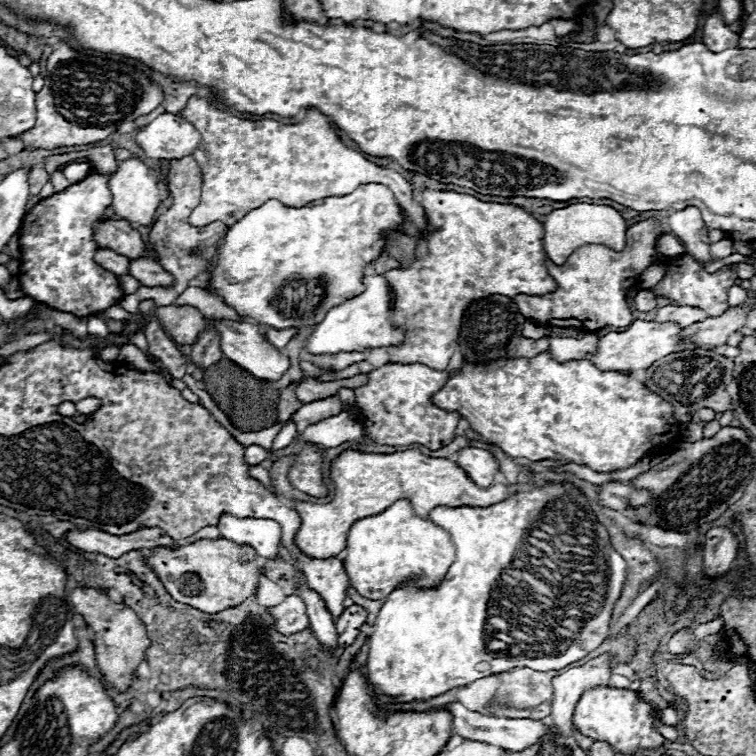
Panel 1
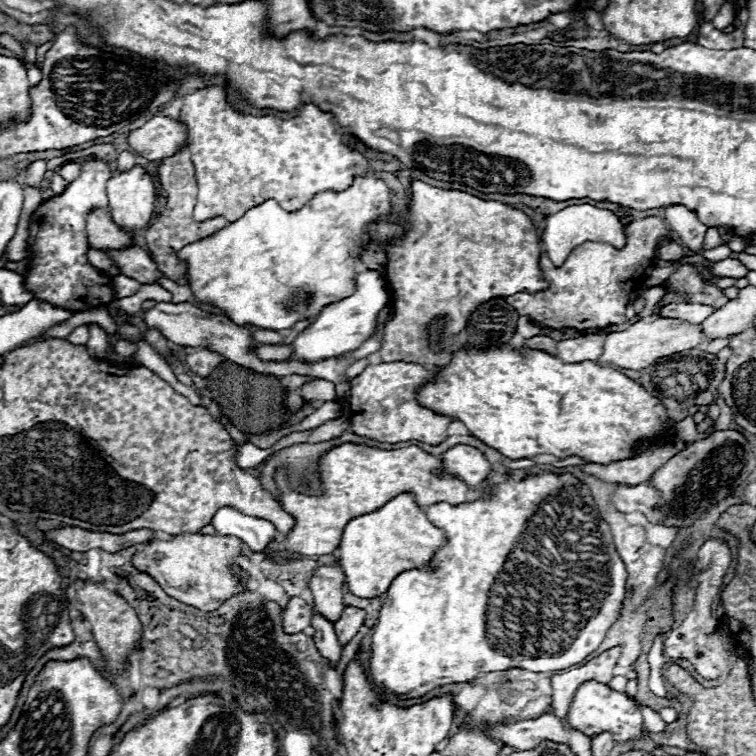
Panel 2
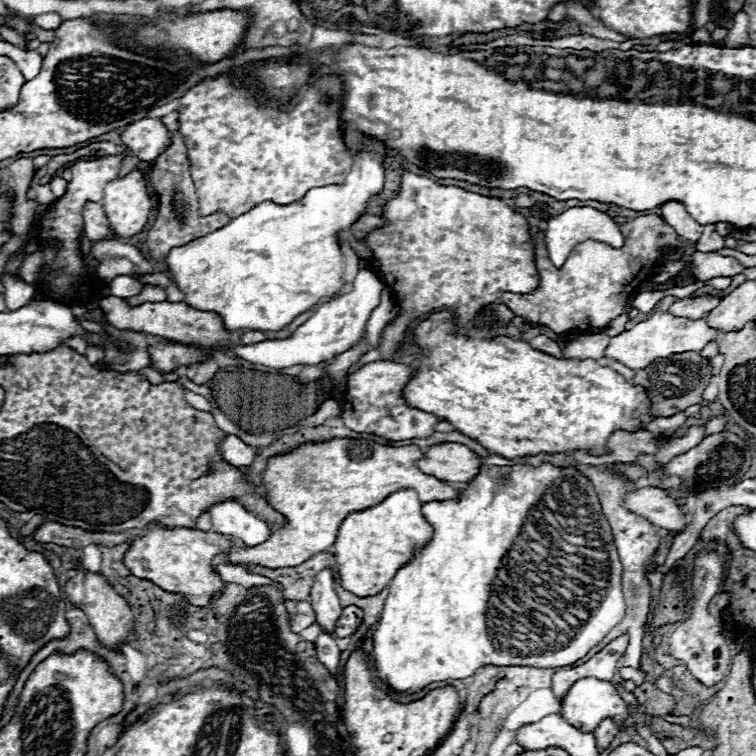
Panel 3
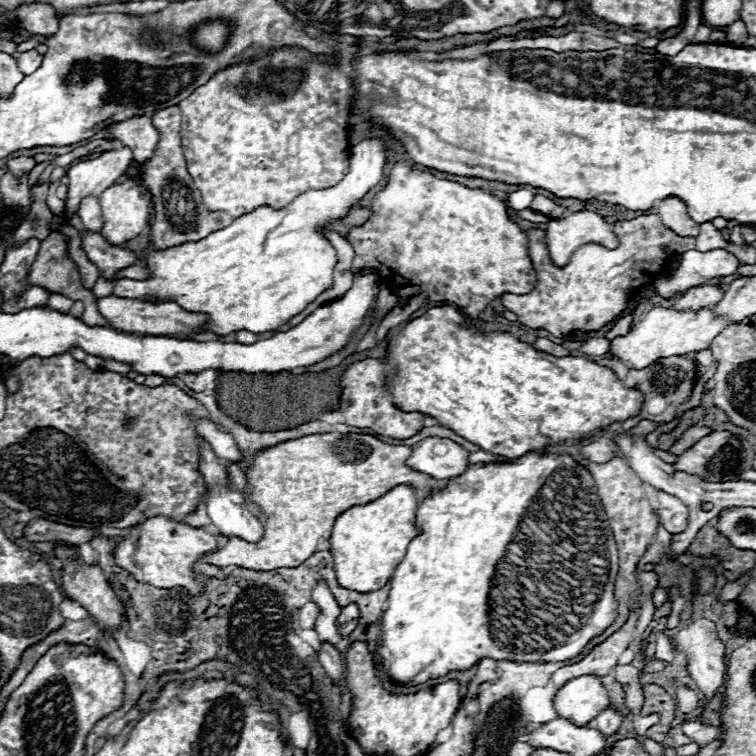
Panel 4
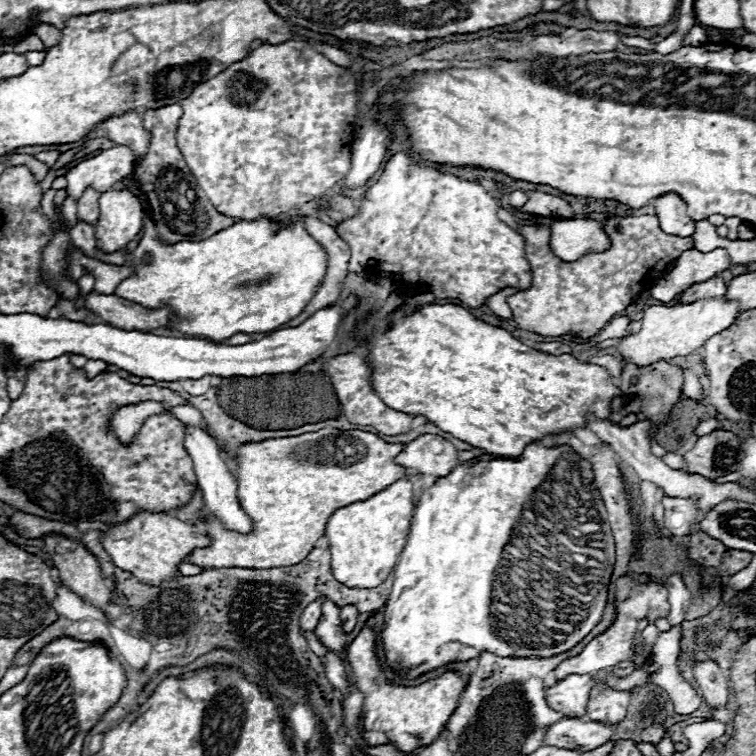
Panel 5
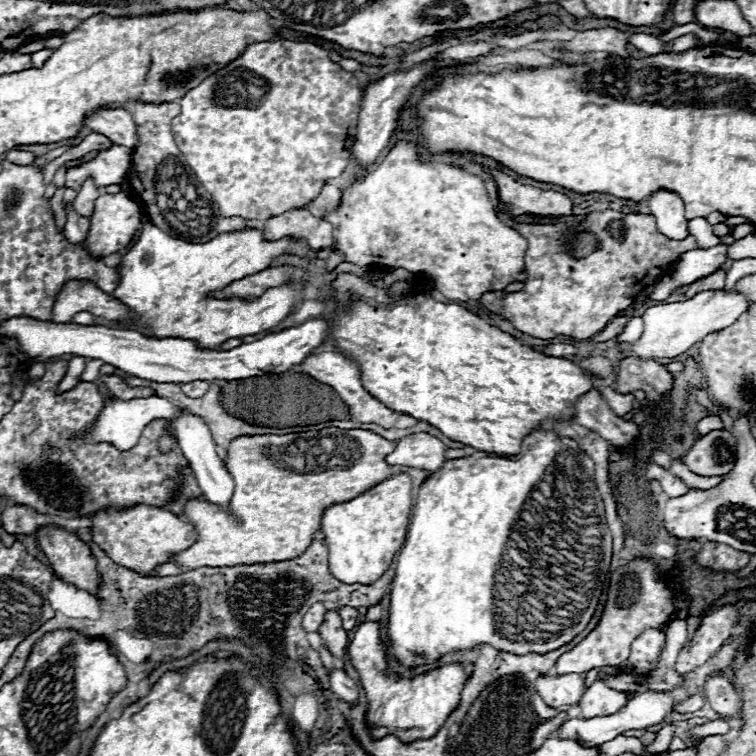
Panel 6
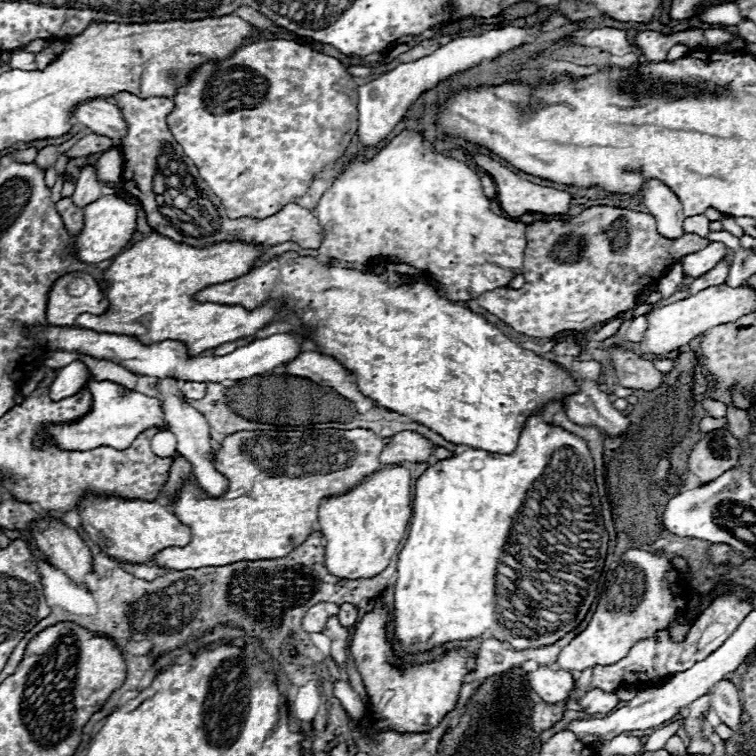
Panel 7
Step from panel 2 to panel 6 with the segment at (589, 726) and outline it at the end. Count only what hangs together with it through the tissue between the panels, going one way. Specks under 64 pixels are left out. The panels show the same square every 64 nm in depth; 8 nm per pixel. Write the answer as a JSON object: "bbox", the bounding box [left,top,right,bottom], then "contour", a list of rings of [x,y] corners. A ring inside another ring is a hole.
{"bbox":[536,674,584,708],"contour":[[[564,674],[564,676],[540,676],[536,682],[536,690],[542,700],[552,708],[562,706],[578,706],[584,694],[584,678],[580,674]]]}

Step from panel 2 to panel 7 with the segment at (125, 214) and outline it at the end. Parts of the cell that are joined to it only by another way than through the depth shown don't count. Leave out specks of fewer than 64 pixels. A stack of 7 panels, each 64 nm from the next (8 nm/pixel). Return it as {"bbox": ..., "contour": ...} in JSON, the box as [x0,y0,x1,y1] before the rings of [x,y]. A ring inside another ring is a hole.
{"bbox":[72,194,138,264],"contour":[[[116,194],[100,196],[96,202],[84,208],[84,230],[76,238],[72,238],[72,244],[78,250],[78,260],[86,264],[98,264],[106,258],[114,258],[116,254],[120,254],[120,250],[128,244],[128,240],[136,232],[136,218],[138,206],[128,204]]]}

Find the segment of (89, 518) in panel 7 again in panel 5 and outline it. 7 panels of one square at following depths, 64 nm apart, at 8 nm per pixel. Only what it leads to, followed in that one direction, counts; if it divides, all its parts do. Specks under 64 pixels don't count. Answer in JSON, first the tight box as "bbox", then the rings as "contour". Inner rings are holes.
{"bbox":[102,512,210,586],"contour":[[[140,512],[128,522],[112,526],[104,534],[102,544],[118,568],[132,572],[144,584],[160,586],[162,582],[174,580],[180,574],[178,566],[188,560],[194,548],[210,546],[210,538],[204,534],[200,526],[186,524],[166,512],[160,512],[160,514]]]}

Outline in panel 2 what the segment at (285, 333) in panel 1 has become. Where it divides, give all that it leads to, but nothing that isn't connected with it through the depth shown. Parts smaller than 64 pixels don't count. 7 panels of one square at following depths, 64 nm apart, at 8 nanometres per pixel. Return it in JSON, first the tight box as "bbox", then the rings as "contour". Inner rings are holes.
{"bbox":[254,330,284,344],"contour":[[[254,330],[254,338],[258,344],[282,344],[284,336],[280,336],[276,330]]]}

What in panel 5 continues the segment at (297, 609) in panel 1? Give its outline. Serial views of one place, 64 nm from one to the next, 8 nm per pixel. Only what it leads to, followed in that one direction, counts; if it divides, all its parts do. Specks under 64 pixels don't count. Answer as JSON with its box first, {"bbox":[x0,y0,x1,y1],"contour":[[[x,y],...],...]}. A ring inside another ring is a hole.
{"bbox":[300,602,322,630],"contour":[[[310,602],[310,604],[304,608],[302,616],[300,616],[300,628],[302,628],[302,630],[314,630],[314,628],[318,626],[320,616],[322,616],[322,606],[320,606],[320,602]]]}

